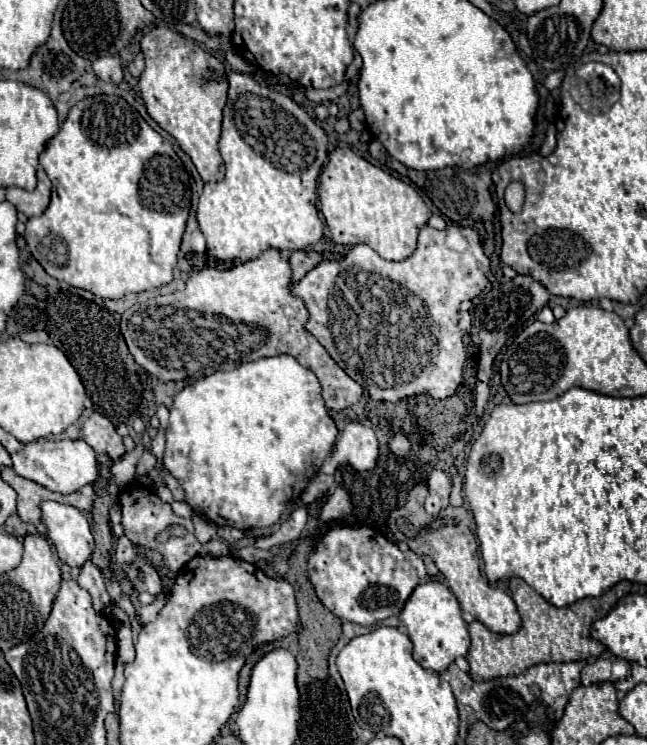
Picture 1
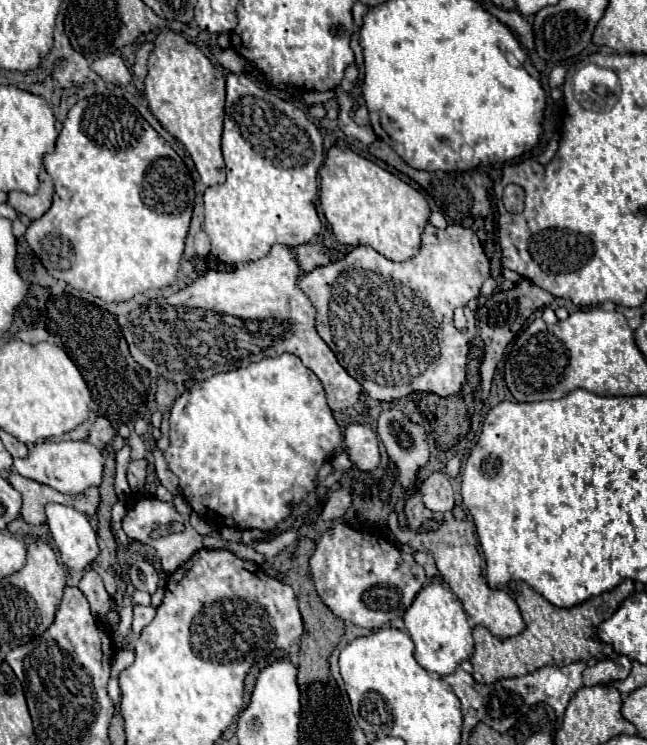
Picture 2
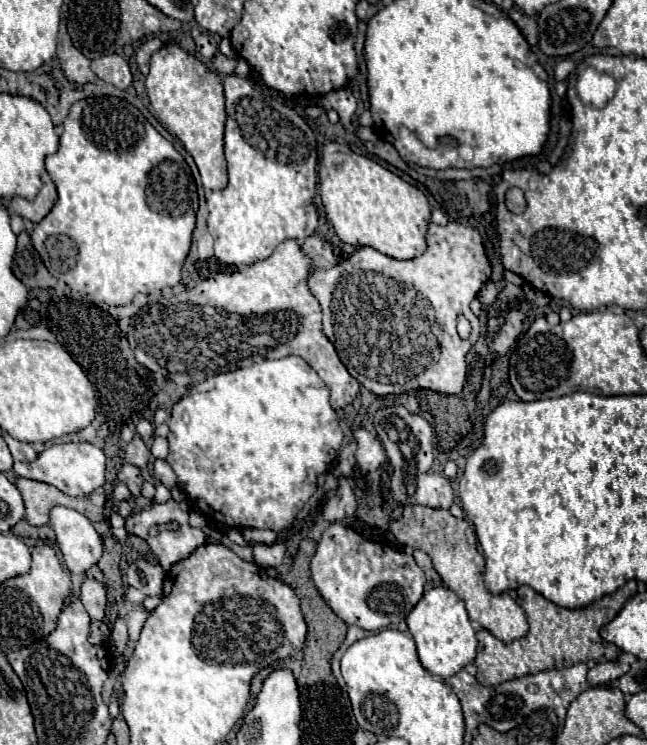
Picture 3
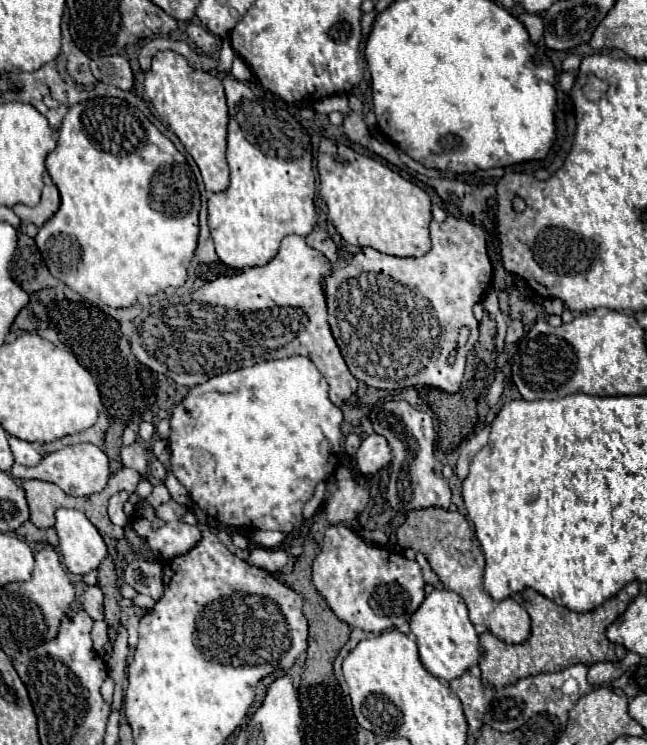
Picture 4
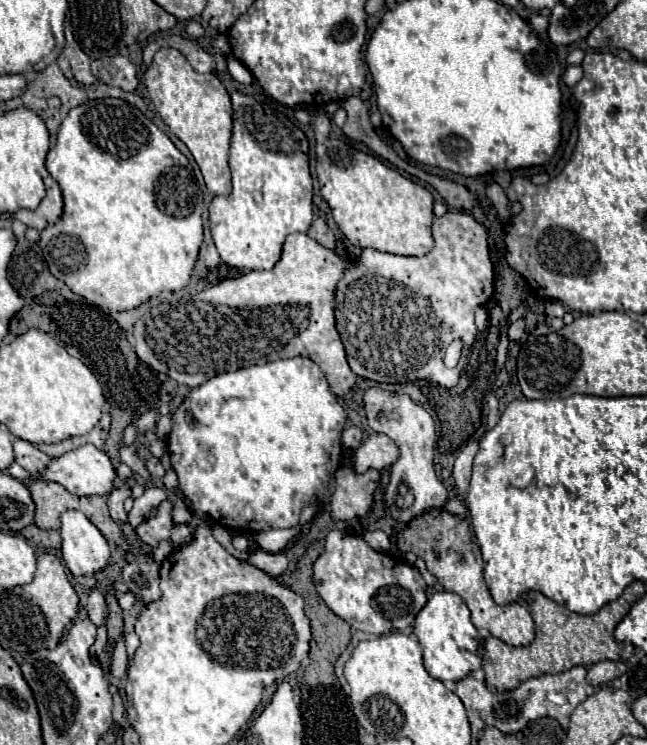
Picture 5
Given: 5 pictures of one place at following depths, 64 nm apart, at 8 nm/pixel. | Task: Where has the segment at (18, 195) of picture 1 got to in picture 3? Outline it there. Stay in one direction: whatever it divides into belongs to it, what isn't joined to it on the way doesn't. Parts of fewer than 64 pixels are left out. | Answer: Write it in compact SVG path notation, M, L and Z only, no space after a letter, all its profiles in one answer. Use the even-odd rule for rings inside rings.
M44 174L42 182L44 182L44 186L42 186L42 190L38 192L38 196L34 200L26 200L26 198L14 196L14 198L8 200L8 210L20 214L22 218L32 220L34 224L40 222L52 210L52 206L56 202L56 186L50 180L50 176Z

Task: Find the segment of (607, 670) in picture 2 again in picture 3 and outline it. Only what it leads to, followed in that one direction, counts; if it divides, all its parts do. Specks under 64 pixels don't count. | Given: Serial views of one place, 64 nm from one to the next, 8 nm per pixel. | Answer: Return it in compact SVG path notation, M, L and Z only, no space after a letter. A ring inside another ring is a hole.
M600 662L600 664L594 664L590 670L588 670L588 684L590 686L600 686L600 684L608 684L616 678L620 678L624 672L622 672L622 666L618 662Z

